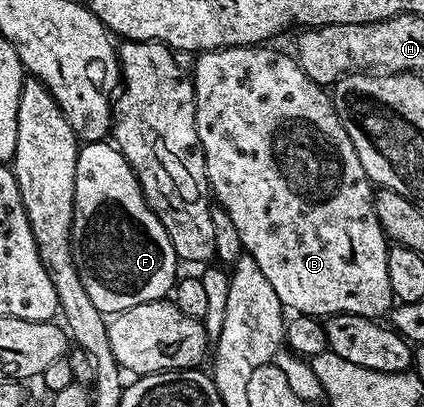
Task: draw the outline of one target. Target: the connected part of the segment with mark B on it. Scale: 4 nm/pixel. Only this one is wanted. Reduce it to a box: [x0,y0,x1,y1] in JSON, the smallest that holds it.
[190,45,394,320]

